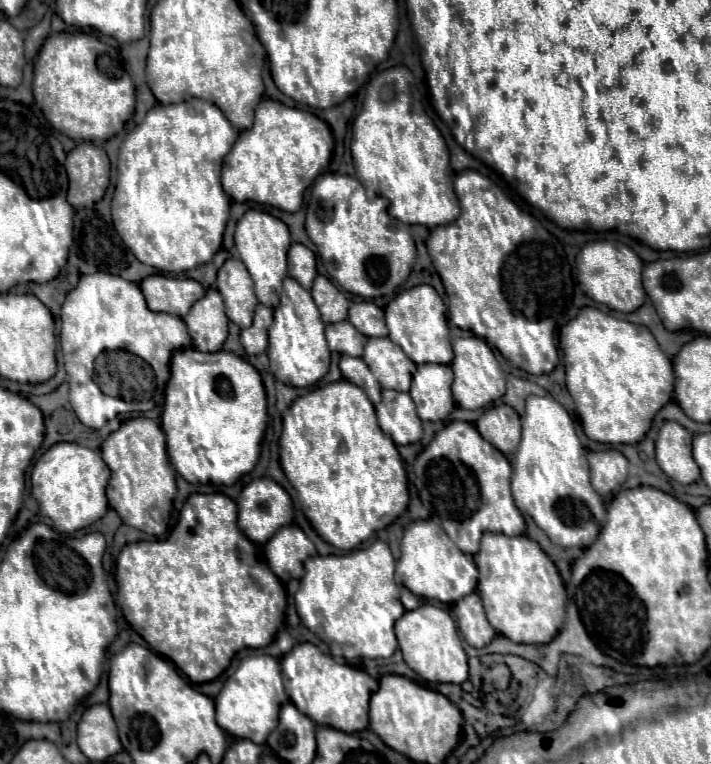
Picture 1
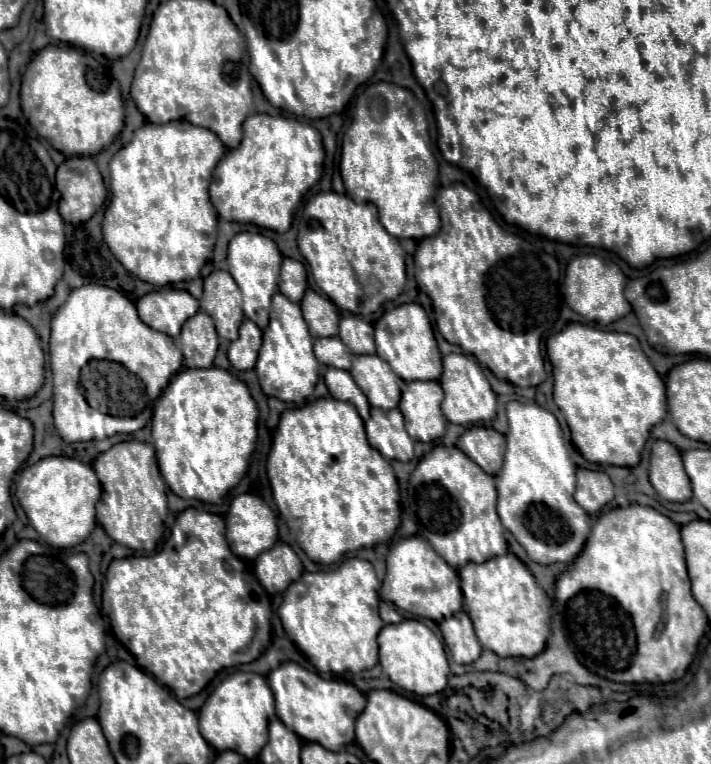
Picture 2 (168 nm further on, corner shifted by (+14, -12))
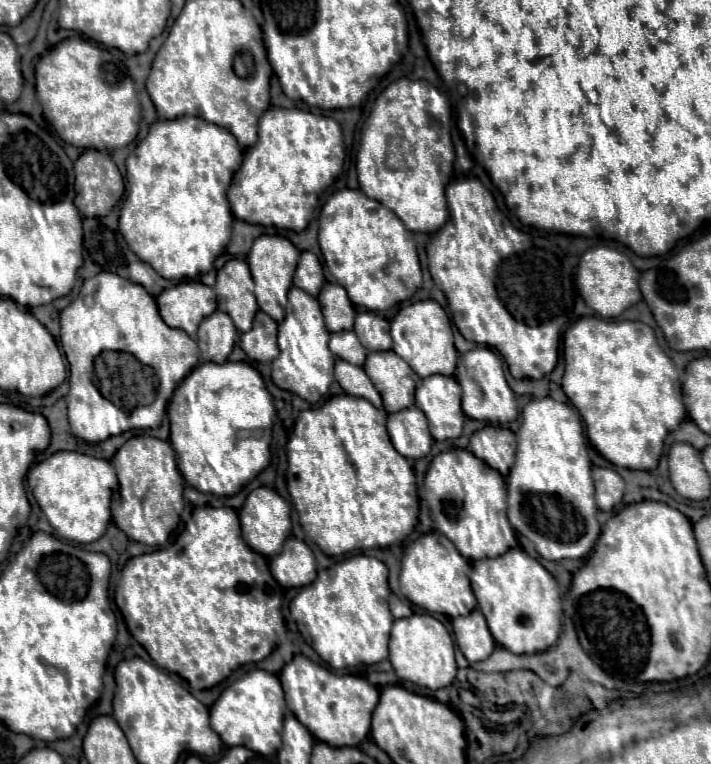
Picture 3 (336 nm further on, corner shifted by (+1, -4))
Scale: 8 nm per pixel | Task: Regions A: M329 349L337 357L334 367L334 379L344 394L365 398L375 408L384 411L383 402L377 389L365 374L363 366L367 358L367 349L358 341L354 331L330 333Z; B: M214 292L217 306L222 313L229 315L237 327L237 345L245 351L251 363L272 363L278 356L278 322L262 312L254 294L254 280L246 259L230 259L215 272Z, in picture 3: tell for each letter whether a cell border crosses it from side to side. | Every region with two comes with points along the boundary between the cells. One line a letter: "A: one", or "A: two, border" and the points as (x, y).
A: two, border (337, 358), (350, 362), (362, 367)
B: two, border (259, 308), (254, 313), (250, 328), (239, 334)

